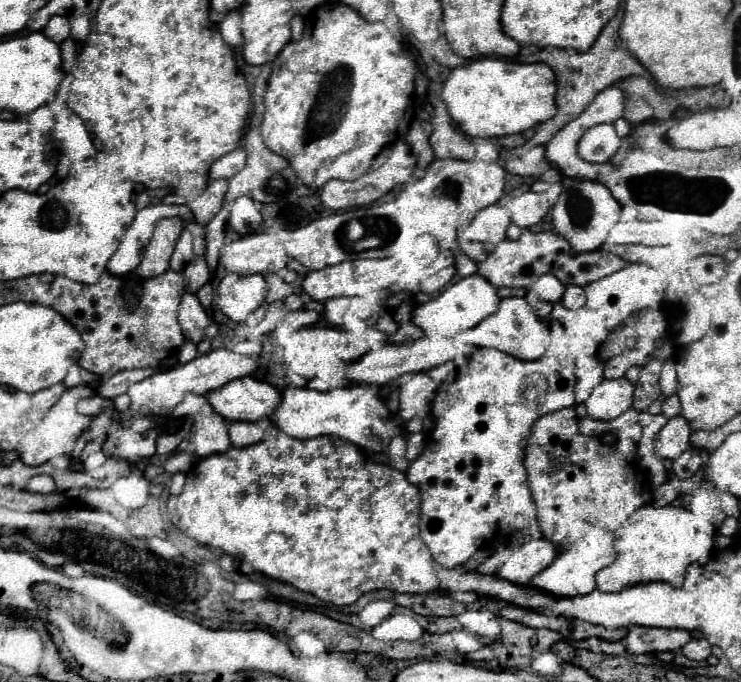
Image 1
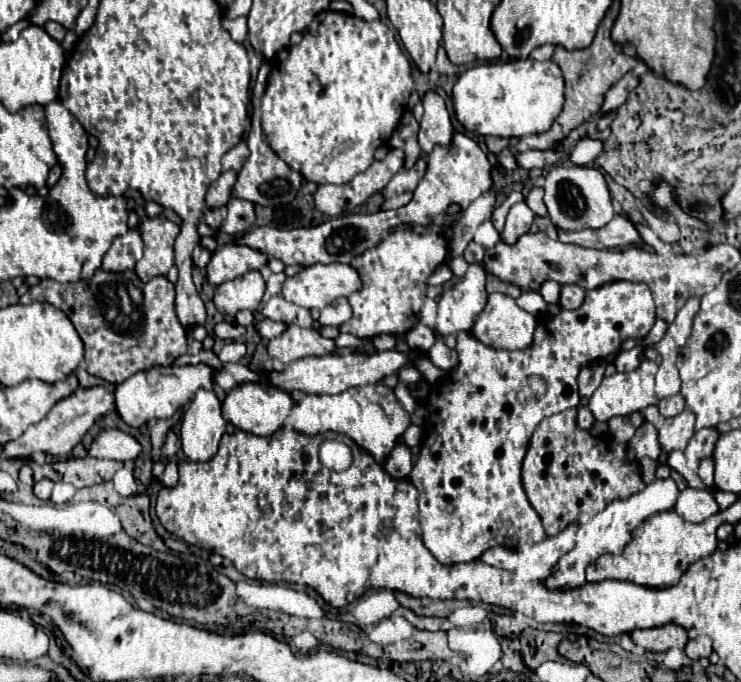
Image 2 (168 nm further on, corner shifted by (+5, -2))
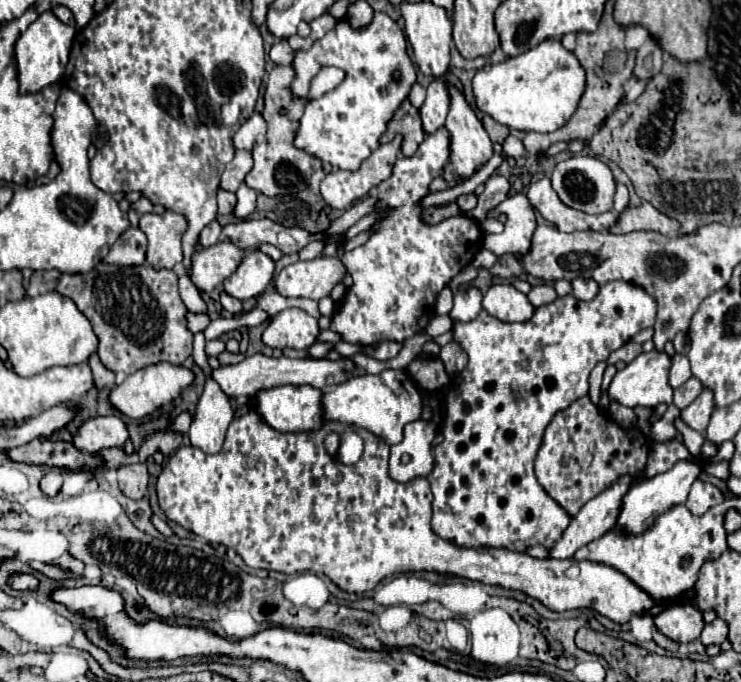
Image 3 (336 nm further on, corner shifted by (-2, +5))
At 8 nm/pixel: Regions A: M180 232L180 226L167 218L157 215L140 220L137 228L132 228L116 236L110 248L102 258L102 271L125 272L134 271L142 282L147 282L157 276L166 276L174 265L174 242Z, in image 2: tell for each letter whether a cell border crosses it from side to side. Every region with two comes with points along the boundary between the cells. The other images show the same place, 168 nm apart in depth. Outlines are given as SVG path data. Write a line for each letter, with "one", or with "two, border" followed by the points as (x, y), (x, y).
A: two, border (137, 228), (143, 243), (143, 252), (136, 262), (134, 270)

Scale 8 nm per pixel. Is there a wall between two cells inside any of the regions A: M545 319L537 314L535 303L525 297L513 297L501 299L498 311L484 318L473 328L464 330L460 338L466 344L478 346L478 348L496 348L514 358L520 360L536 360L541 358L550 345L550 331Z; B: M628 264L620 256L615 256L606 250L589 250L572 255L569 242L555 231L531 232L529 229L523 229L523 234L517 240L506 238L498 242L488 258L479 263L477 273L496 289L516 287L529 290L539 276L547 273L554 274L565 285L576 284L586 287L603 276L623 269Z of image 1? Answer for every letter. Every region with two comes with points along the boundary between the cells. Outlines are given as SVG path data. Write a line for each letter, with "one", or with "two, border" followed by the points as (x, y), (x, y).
A: one
B: one

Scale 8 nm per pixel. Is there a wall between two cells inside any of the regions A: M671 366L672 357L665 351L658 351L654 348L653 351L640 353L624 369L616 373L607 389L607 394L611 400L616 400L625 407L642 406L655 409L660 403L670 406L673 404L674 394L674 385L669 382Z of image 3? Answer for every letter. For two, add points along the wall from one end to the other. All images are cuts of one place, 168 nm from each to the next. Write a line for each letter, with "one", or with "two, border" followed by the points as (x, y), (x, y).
A: one

